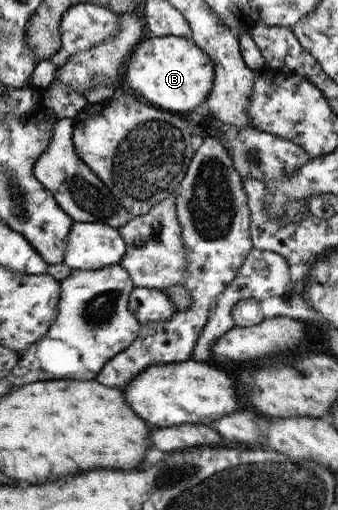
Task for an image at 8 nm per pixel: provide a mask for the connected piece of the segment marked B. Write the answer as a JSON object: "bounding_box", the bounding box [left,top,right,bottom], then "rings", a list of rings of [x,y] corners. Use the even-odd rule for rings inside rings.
{"bounding_box":[126,36,214,110],"rings":[[[178,36],[154,37],[141,42],[128,58],[126,84],[144,102],[166,110],[194,110],[208,98],[214,81],[214,63],[192,40]]]}

